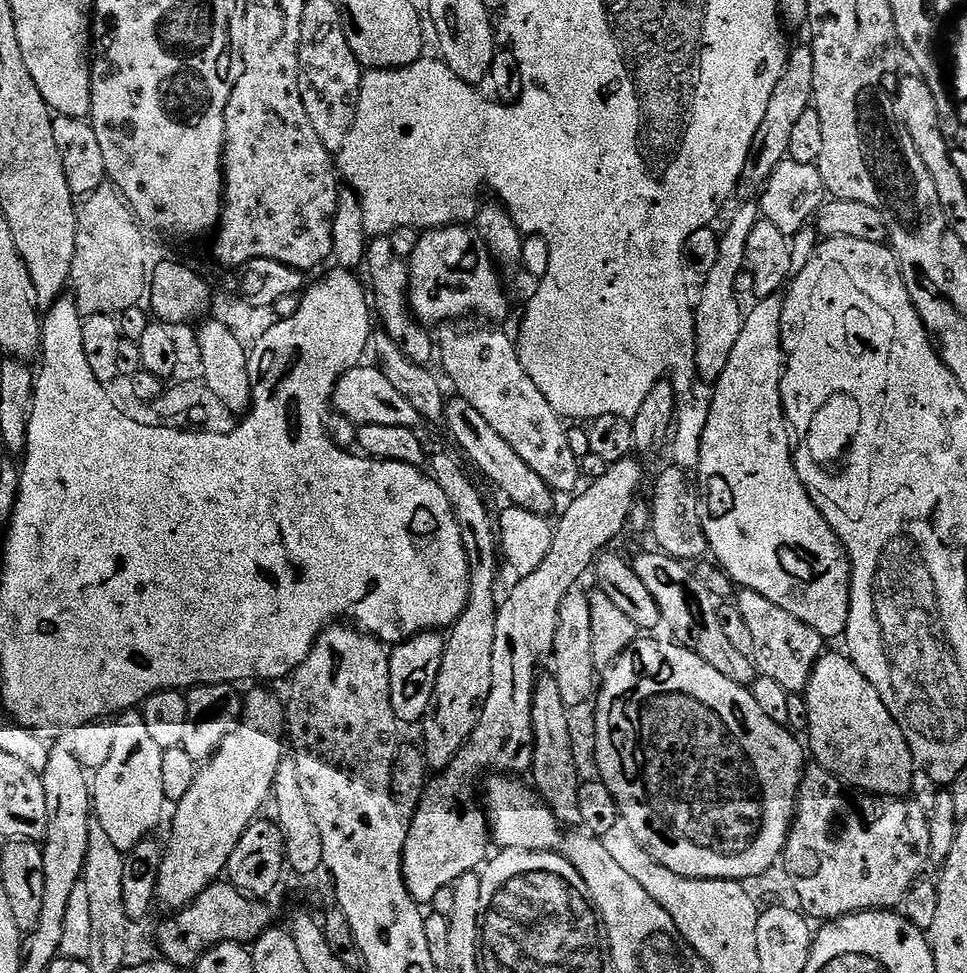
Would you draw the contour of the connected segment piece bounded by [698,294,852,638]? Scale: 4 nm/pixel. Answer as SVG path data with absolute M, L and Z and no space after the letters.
M766 296L755 301L757 304L750 308L744 317L742 334L738 334L738 342L734 345L734 354L730 354L730 362L726 362L726 370L720 379L715 381L716 393L710 396L710 407L708 410L708 422L704 437L700 439L700 466L698 475L699 483L702 485L702 496L706 501L704 508L704 529L711 555L716 555L715 563L727 572L733 585L741 589L749 588L774 602L774 606L782 606L782 610L790 610L794 618L802 618L806 626L814 626L818 634L826 638L832 636L843 637L848 631L848 615L852 602L852 561L848 558L840 537L836 531L826 522L826 518L818 510L818 506L810 498L806 486L800 480L794 459L794 436L790 431L788 418L784 414L784 399L780 393L780 384L784 380L785 354L783 348L782 318L784 317L784 296Z

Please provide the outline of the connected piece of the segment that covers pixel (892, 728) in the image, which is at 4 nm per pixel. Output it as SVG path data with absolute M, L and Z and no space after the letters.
M831 652L821 657L804 694L810 708L812 723L808 733L811 757L828 772L861 791L897 798L909 795L914 784L916 763L903 730L894 722L893 716L874 686L871 686L869 680L854 666L851 657L844 654L839 656L838 653Z

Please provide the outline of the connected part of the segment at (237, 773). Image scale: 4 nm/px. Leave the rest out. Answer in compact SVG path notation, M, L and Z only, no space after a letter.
M260 686L257 688L260 688L257 692L252 692L249 696L245 695L243 697L242 715L239 724L236 725L235 733L226 737L222 742L222 746L212 756L212 759L207 761L207 763L197 771L193 785L190 786L190 790L187 791L186 796L182 798L180 803L178 803L178 807L175 809L177 812L172 816L172 837L168 840L168 849L163 849L163 860L160 864L160 873L157 878L156 900L158 901L159 907L172 908L168 910L185 908L186 905L192 903L194 898L198 898L198 894L202 894L211 884L217 883L217 881L225 875L230 854L234 854L234 846L238 846L238 838L242 838L242 834L249 828L253 820L261 815L260 807L262 807L267 800L269 803L270 797L277 787L276 775L280 772L280 763L286 760L286 708L282 703L281 697L279 700L274 693L267 692L267 690L264 689L267 687Z

